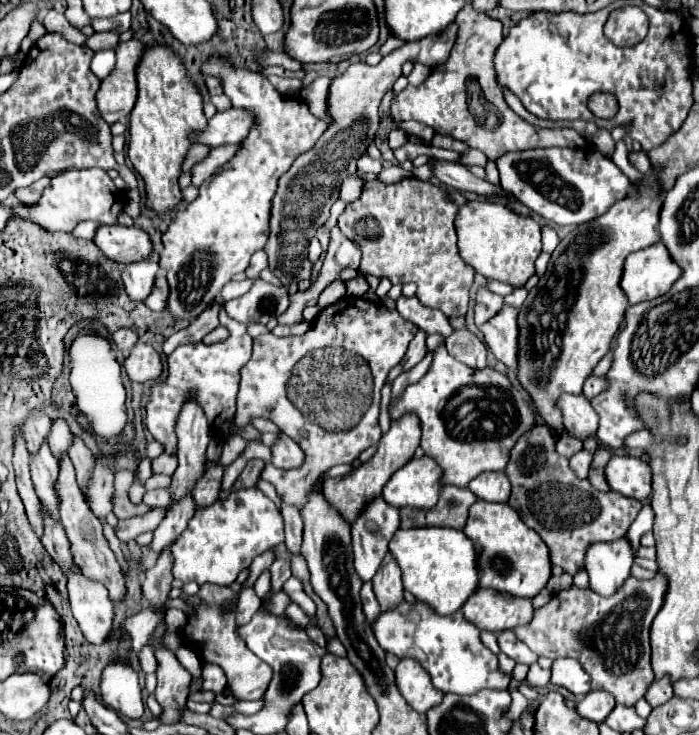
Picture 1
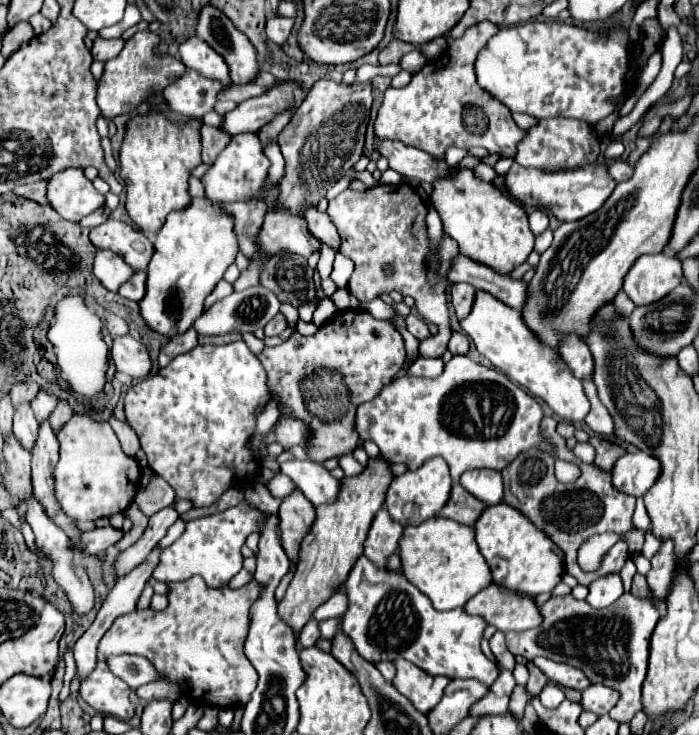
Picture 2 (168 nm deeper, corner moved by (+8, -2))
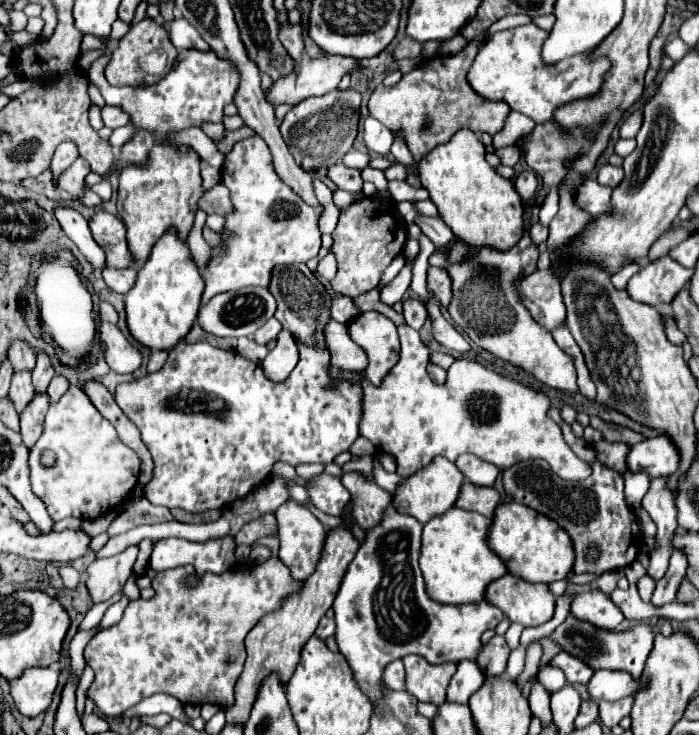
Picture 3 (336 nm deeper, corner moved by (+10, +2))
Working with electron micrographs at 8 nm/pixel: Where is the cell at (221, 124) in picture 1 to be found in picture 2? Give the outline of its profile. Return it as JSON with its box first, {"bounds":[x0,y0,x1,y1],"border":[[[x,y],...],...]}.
{"bounds":[221,82,297,136],"border":[[[279,82],[267,94],[245,100],[237,104],[231,112],[223,114],[221,130],[229,136],[237,136],[243,132],[257,132],[275,116],[275,112],[283,112],[295,106],[295,92],[297,84],[293,82]]]}

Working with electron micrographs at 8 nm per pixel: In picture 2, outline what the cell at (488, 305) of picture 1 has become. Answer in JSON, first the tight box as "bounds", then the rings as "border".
{"bounds":[451,284,477,320],"border":[[[453,284],[451,296],[453,296],[453,306],[455,306],[459,320],[469,316],[473,302],[475,302],[475,294],[477,294],[477,290],[471,288],[471,284]]]}

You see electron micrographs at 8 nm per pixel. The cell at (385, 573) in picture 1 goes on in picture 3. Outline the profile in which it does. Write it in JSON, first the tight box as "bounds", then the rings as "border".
{"bounds":[341,472,391,528],"border":[[[347,472],[341,476],[341,482],[351,494],[353,520],[361,528],[369,528],[377,524],[391,496],[361,472]]]}

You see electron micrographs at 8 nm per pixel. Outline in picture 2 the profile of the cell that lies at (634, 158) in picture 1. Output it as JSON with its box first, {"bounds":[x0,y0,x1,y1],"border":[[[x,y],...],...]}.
{"bounds":[609,158,633,182],"border":[[[619,158],[619,160],[611,160],[611,162],[609,162],[609,172],[611,172],[611,176],[613,176],[617,182],[623,182],[623,180],[629,180],[629,178],[631,178],[633,166],[631,166],[625,158]]]}

